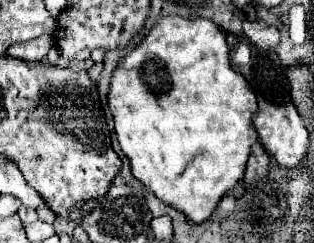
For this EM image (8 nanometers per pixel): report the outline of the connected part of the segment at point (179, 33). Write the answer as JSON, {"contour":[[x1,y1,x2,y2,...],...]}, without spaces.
{"contour":[[160,18,150,34,114,70,108,106,114,116,120,148,130,158,134,178,152,190,160,202,184,212,194,224,208,220,222,196,244,178,250,148,258,142,252,122,252,116,258,112,256,96,246,78,232,68,226,34,206,18]]}

